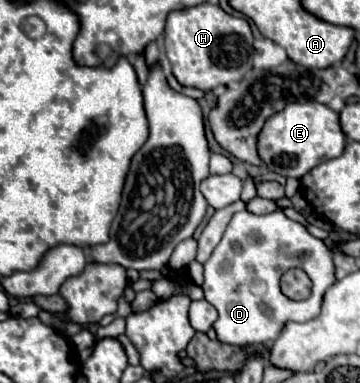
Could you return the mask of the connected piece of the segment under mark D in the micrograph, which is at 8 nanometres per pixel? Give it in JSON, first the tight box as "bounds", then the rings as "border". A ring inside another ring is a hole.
{"bounds":[203,210,335,346],"border":[[[247,210],[233,214],[221,242],[213,250],[211,258],[205,262],[205,282],[203,282],[203,292],[205,300],[215,306],[219,312],[217,322],[213,324],[217,332],[217,340],[233,346],[243,346],[243,344],[267,344],[273,342],[285,322],[307,322],[315,318],[321,310],[321,300],[325,290],[335,282],[335,266],[333,266],[333,254],[331,250],[323,244],[323,240],[311,236],[303,224],[289,220],[281,210],[275,210],[271,214],[255,216]],[[289,268],[303,268],[309,278],[313,280],[313,292],[307,300],[303,302],[293,302],[285,298],[279,290],[279,278],[285,270]]]}

